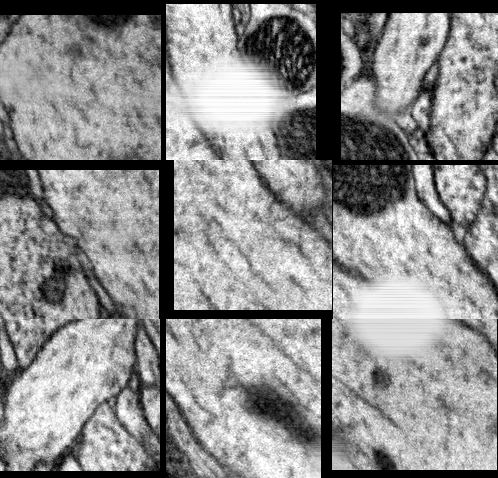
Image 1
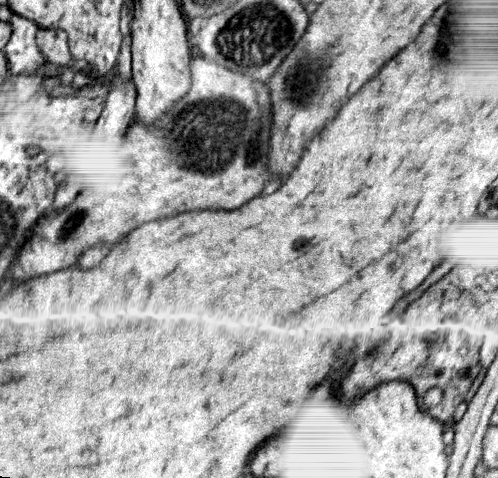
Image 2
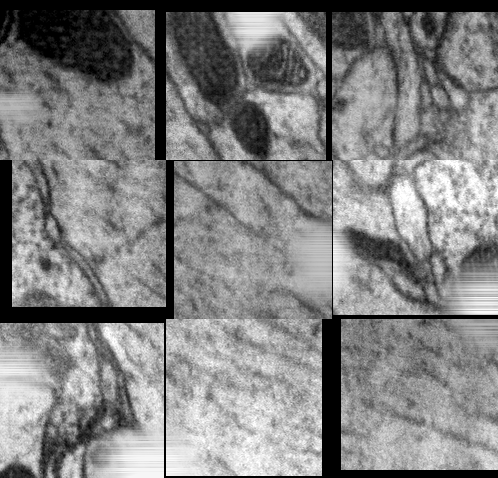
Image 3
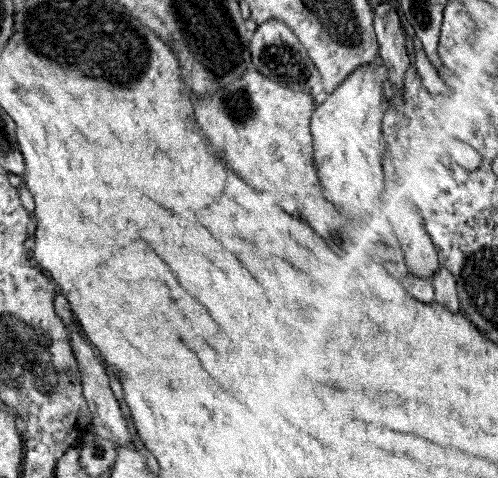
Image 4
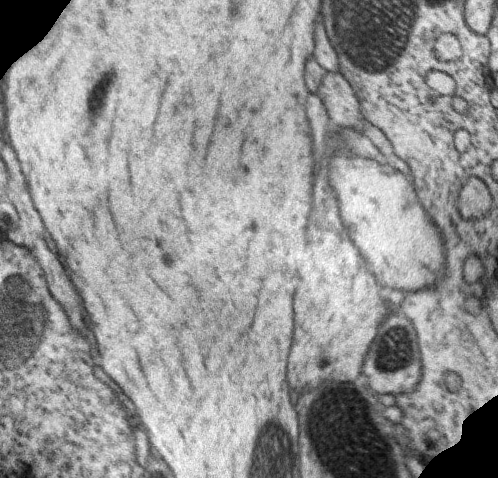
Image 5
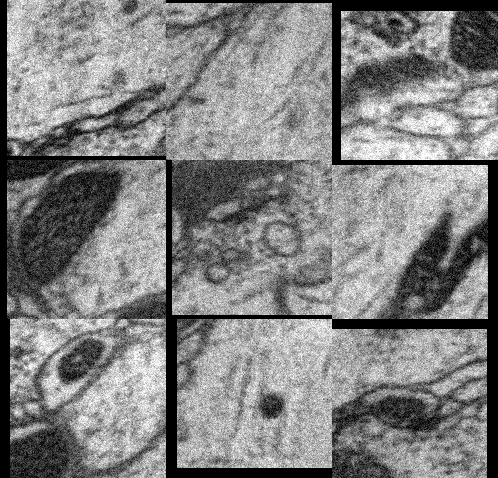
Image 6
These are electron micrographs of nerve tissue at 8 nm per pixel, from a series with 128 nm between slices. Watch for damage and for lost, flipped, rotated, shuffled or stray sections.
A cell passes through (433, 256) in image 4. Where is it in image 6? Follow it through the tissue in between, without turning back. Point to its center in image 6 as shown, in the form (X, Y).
(480, 101)

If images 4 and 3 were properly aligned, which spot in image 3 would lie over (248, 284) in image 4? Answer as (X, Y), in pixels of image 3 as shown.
(251, 275)

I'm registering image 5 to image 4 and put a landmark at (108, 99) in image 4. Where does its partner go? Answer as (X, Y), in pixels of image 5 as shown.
(250, 443)

